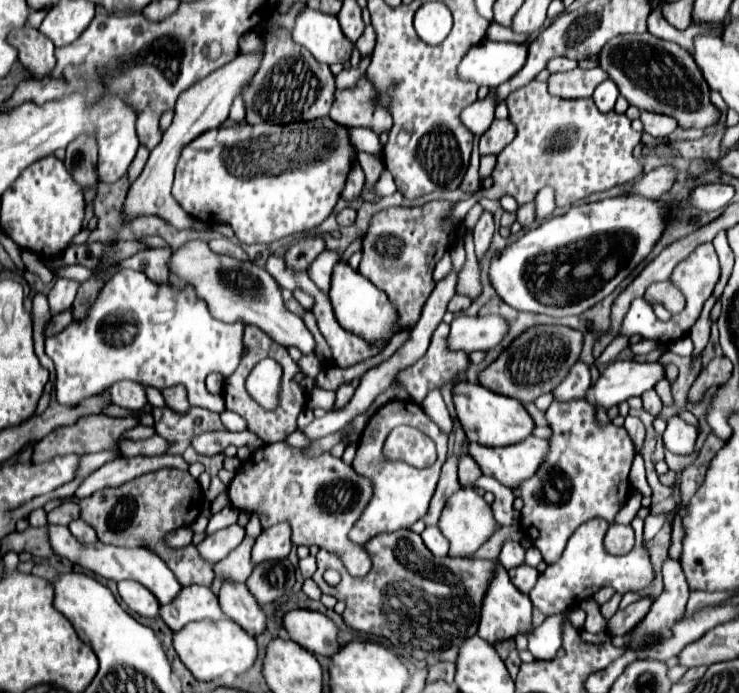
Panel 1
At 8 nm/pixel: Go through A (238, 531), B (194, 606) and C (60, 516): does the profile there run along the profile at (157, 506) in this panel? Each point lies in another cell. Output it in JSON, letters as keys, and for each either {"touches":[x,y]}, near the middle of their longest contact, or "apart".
{"A":{"touches":[203,558]},"B":{"touches":[195,584]},"C":{"touches":[79,508]}}

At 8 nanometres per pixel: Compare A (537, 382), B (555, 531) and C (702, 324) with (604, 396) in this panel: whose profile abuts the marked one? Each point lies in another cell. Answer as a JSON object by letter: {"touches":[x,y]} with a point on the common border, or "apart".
{"A":"apart","B":{"touches":[588,402]},"C":"apart"}

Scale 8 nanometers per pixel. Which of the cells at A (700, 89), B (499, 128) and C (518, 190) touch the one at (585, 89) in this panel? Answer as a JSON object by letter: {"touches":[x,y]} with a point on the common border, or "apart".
{"A":{"touches":[603,70]},"B":"apart","C":{"touches":[563,97]}}

